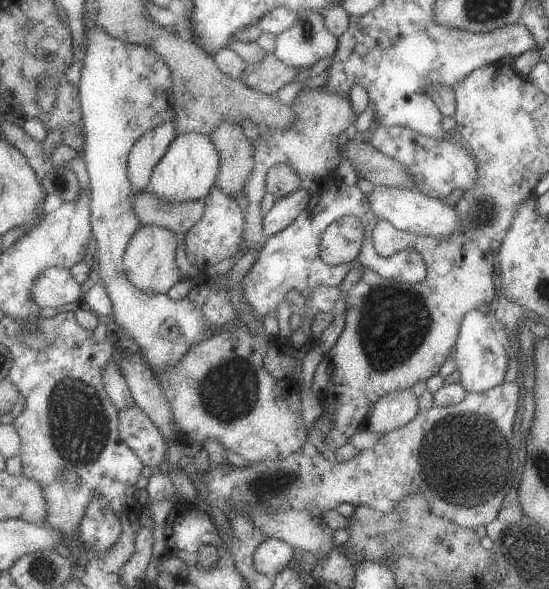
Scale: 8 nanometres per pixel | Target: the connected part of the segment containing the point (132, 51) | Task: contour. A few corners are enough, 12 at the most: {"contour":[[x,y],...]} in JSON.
{"contour":[[84,16],[79,91],[111,319],[155,372],[218,333],[124,272],[143,226],[128,159],[176,119],[172,69]]}

